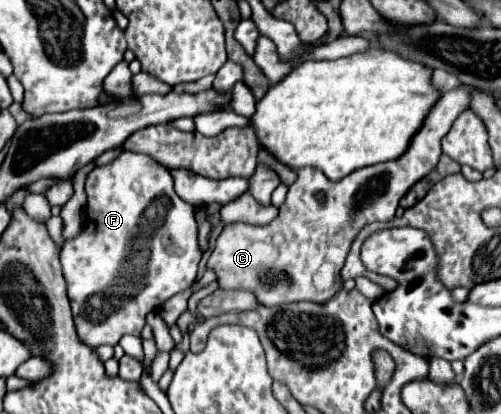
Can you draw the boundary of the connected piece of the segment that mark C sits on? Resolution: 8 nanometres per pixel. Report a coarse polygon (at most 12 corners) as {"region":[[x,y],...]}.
{"region":[[444,93],[394,161],[328,181],[298,171],[268,225],[224,227],[222,289],[266,307],[320,301],[356,235],[390,221],[470,105]]}

